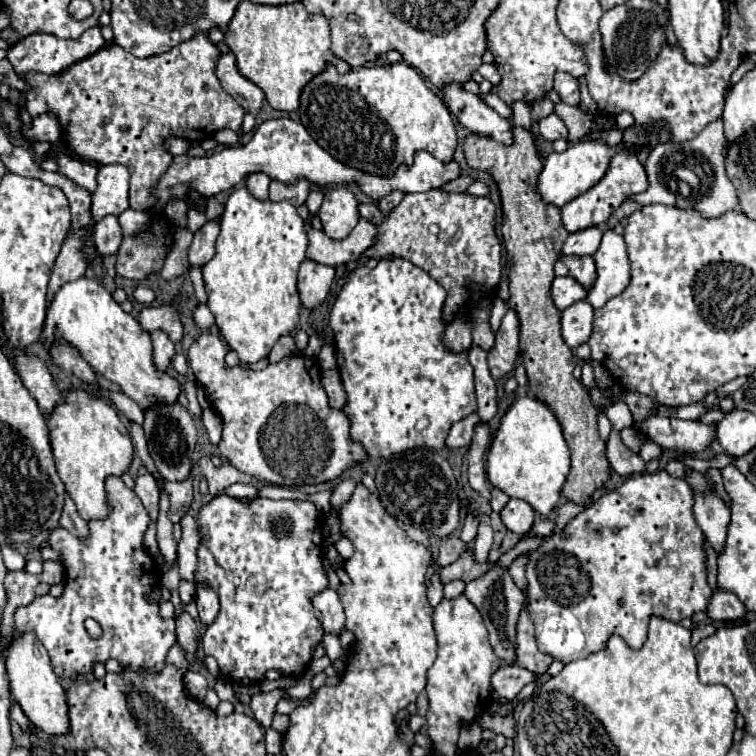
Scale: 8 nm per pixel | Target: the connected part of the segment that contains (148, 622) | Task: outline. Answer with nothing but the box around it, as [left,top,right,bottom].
[15,478,175,678]

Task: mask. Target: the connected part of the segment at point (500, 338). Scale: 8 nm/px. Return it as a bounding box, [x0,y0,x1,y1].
[489,308,519,380]

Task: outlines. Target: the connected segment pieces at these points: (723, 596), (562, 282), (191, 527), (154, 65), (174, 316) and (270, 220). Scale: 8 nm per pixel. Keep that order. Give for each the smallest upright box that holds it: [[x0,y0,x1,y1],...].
[[707,588,747,622],[551,276,587,310],[177,514,199,582],[23,34,243,210],[139,302,183,342],[203,188,307,364]]

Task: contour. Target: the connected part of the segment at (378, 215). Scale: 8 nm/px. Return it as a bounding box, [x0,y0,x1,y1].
[359,204,385,224]

